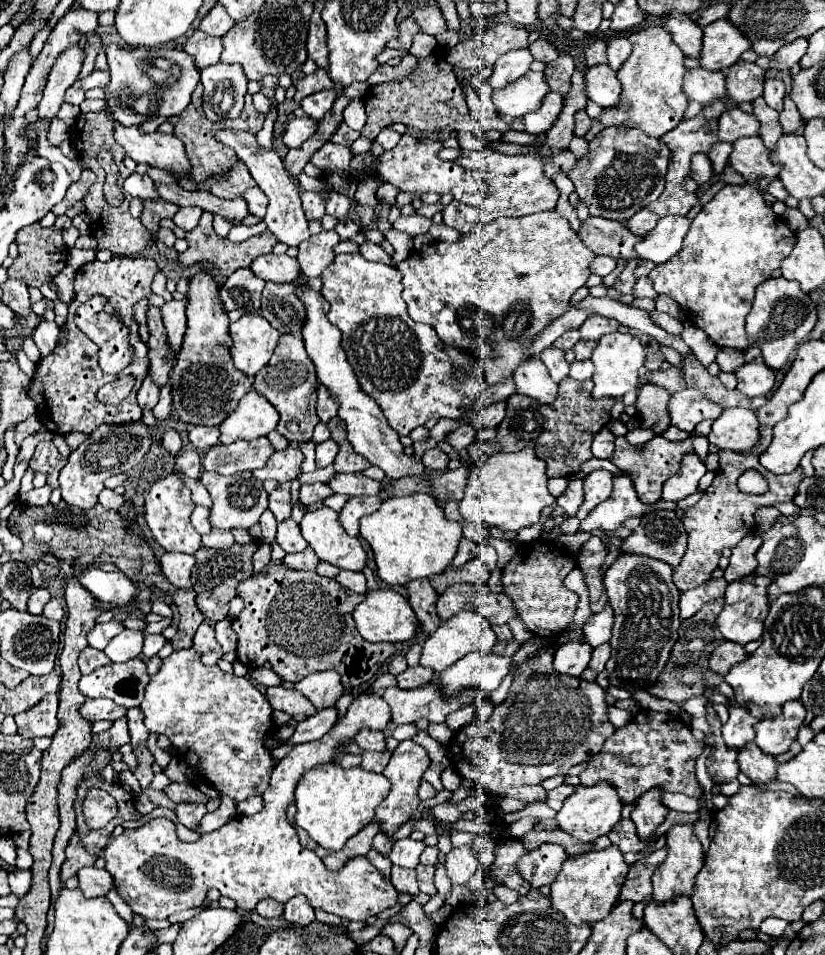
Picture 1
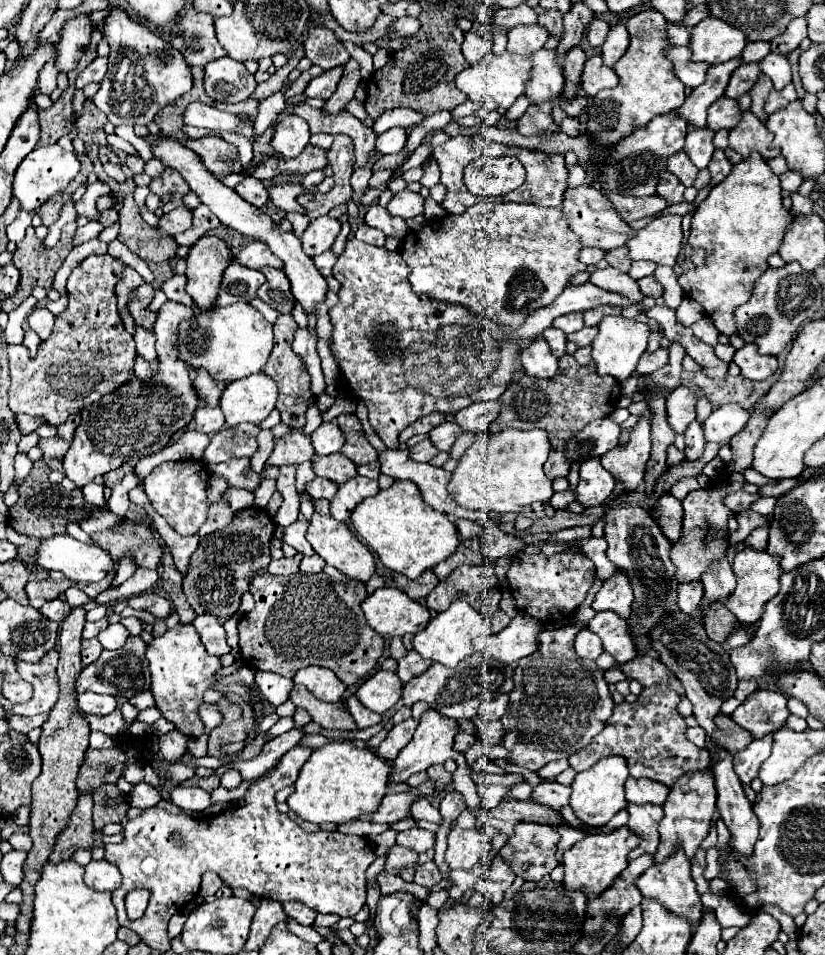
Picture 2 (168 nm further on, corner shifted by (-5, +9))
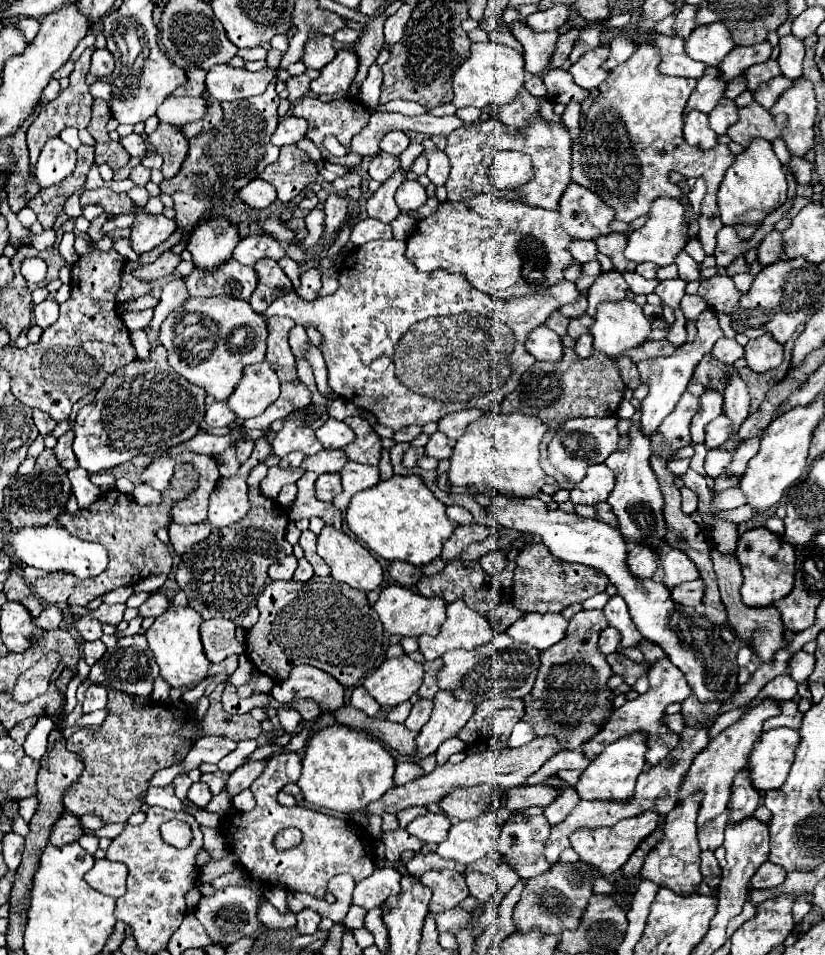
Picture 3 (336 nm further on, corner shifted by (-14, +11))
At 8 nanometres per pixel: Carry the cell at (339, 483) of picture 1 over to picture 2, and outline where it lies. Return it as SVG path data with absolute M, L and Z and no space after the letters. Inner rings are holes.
M330 454L330 456L314 456L312 458L312 468L316 476L334 480L336 484L342 484L346 480L350 480L352 476L356 476L356 466L350 462L350 458L338 454Z

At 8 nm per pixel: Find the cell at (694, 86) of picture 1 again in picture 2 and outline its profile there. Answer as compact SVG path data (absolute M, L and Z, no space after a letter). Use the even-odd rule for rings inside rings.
M680 46L666 48L666 58L672 62L672 72L674 72L686 86L696 88L696 86L700 86L700 84L704 82L708 64L688 60L686 54L684 54L684 48L680 48Z

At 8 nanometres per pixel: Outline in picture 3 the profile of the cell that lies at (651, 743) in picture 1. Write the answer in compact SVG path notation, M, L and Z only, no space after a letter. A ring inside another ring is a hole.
M667 658L659 660L659 662L653 662L651 666L651 674L649 674L649 690L645 694L641 694L639 698L631 700L631 702L625 702L621 708L617 708L611 718L607 720L607 724L603 726L603 730L585 742L585 756L589 760L595 760L603 750L605 746L609 746L611 742L623 738L623 736L629 736L629 734L635 734L635 732L643 732L647 736L647 754L645 754L645 760L649 766L657 766L661 764L663 760L669 760L669 762L677 762L671 754L673 750L677 748L679 744L679 734L671 732L667 726L665 726L665 708L673 702L683 702L685 698L691 696L691 688L687 686L687 680L683 676L683 672L679 672L677 666L673 666Z

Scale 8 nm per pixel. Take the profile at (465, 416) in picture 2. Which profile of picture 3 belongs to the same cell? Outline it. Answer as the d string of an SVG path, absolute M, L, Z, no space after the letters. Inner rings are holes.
M471 408L471 410L461 410L455 414L447 414L445 418L439 420L439 430L445 432L449 438L461 438L461 434L465 434L467 426L479 418L483 418L485 412Z

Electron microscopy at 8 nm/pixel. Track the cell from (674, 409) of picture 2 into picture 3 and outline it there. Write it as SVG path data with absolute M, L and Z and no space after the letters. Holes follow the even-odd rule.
M683 392L675 410L663 420L659 430L651 436L651 448L655 454L663 458L671 458L679 448L691 444L689 424L693 416L699 412L699 398L691 392Z

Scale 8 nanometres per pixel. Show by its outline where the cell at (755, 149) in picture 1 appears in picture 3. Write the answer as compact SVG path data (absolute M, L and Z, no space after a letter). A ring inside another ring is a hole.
M753 102L751 106L739 110L739 122L727 130L727 136L733 142L747 148L755 138L763 138L769 142L783 138L783 128L785 128L783 116L775 118L763 106Z

